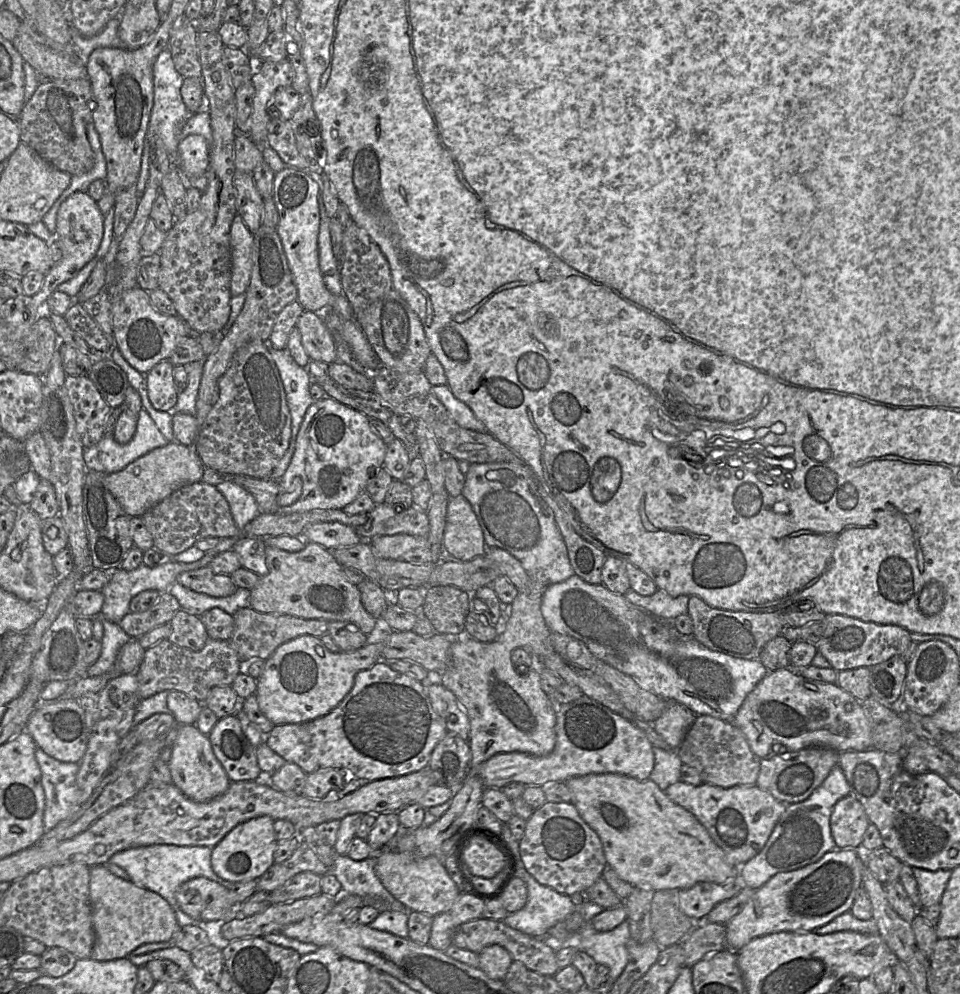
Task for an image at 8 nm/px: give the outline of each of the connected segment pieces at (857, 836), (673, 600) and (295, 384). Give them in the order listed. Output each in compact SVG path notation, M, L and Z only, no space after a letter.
M852 795L836 802L830 816L832 838L838 849L862 850L862 840L870 822L862 804Z
M629 589L623 594L630 602L642 607L648 612L664 619L674 619L679 615L688 614L688 595L672 597L665 591L657 591L649 596L643 596Z
M269 345L270 354L279 370L291 413L291 438L284 456L272 471L270 478L279 480L293 457L296 439L308 407L314 402L310 394L313 378L306 367L300 366L287 348L276 349Z

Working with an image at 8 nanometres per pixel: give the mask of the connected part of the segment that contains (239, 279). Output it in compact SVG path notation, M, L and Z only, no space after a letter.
M237 214L230 229L231 283L232 296L244 294L249 286L253 260L253 234Z

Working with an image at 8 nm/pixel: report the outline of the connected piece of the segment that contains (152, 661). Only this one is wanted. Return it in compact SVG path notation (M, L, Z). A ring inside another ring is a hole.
M208 637L205 646L194 651L164 639L145 651L143 661L136 671L138 695L143 700L162 691L180 691L204 705L212 688L231 686L237 675L245 670L245 666L230 640Z

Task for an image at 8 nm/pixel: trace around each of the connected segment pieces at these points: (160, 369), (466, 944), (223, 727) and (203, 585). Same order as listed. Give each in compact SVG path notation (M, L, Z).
M163 360L145 375L149 399L157 410L173 412L175 409L179 392L173 377L174 366L169 360Z
M479 918L461 924L453 933L452 945L477 954L487 946L500 945L511 954L513 961L521 962L531 971L553 977L560 970L555 949L549 942L513 929L504 924L503 921Z
M236 715L218 719L207 735L212 750L231 782L254 781L261 769L255 748L244 735Z
M208 566L182 572L178 575L176 582L195 592L213 597L229 596L238 588L230 575L217 574Z

